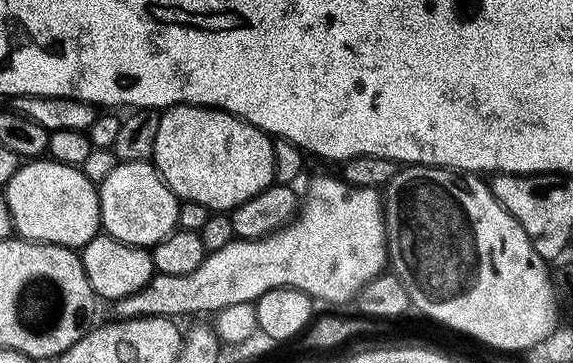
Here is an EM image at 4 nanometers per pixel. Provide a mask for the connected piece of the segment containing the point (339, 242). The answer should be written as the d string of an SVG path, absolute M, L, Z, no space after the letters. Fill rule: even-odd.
M323 174L320 178L315 178L311 182L311 187L307 190L307 203L303 206L303 211L299 214L299 219L292 226L284 228L280 234L276 232L268 233L266 238L252 238L250 240L232 240L227 242L219 250L212 250L204 257L204 260L197 269L191 274L185 276L169 276L168 274L156 273L155 277L149 280L149 284L145 284L145 288L141 288L133 296L122 298L121 301L114 303L114 317L122 320L124 318L170 318L172 320L182 319L182 314L207 314L214 315L217 310L224 310L233 304L256 303L259 297L265 292L276 290L279 286L291 286L295 290L304 290L306 294L310 294L312 299L323 302L347 302L356 297L364 286L370 284L380 274L384 273L385 267L388 265L388 246L386 236L386 220L383 218L383 198L380 191L374 190L371 186L350 186L347 182L342 182L339 178L330 178L329 175Z

